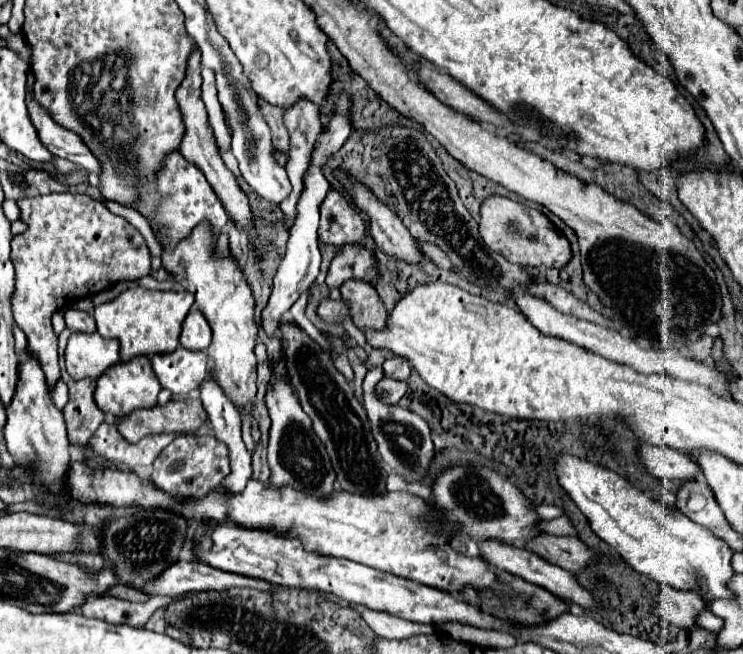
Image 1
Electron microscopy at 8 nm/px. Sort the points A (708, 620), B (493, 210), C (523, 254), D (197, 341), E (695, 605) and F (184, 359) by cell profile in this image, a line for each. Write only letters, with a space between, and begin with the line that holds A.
A
B C
D
E
F

